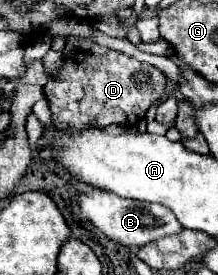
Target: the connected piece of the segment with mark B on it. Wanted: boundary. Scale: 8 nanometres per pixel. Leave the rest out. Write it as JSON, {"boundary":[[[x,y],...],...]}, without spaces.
{"boundary":[[[91,189],[89,193],[81,193],[81,211],[83,211],[83,217],[89,219],[97,229],[101,229],[109,239],[131,249],[147,245],[167,235],[175,235],[183,229],[177,217],[173,217],[173,211],[165,209],[159,203],[123,199],[123,197],[117,197],[115,193],[107,193],[101,189]]]}

